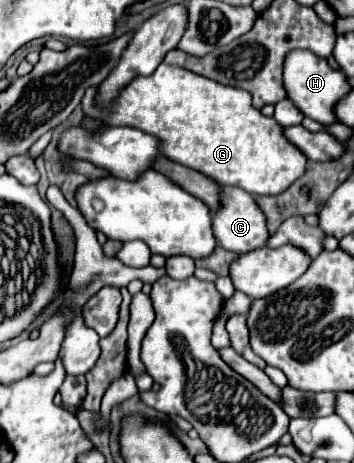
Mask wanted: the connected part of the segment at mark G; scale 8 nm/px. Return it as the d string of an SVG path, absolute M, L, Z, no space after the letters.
M161 64L151 76L137 76L113 102L115 106L103 114L93 106L95 92L97 88L87 88L83 96L85 114L101 116L109 126L131 126L157 136L169 160L209 174L221 186L229 184L253 196L271 196L283 194L305 174L305 154L285 140L285 128L273 116L261 114L251 104L251 94L245 90L221 86L179 66Z

